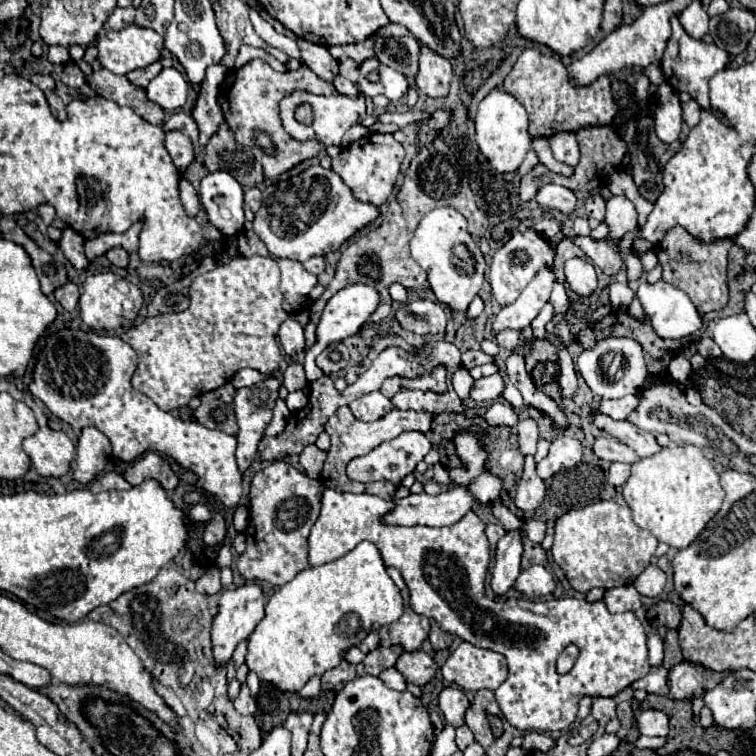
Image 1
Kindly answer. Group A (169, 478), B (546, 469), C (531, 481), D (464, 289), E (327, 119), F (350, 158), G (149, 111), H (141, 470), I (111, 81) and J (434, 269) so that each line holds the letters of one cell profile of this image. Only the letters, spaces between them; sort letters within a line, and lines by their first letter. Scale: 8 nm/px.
A H
B
C
D J
E
F
G I

